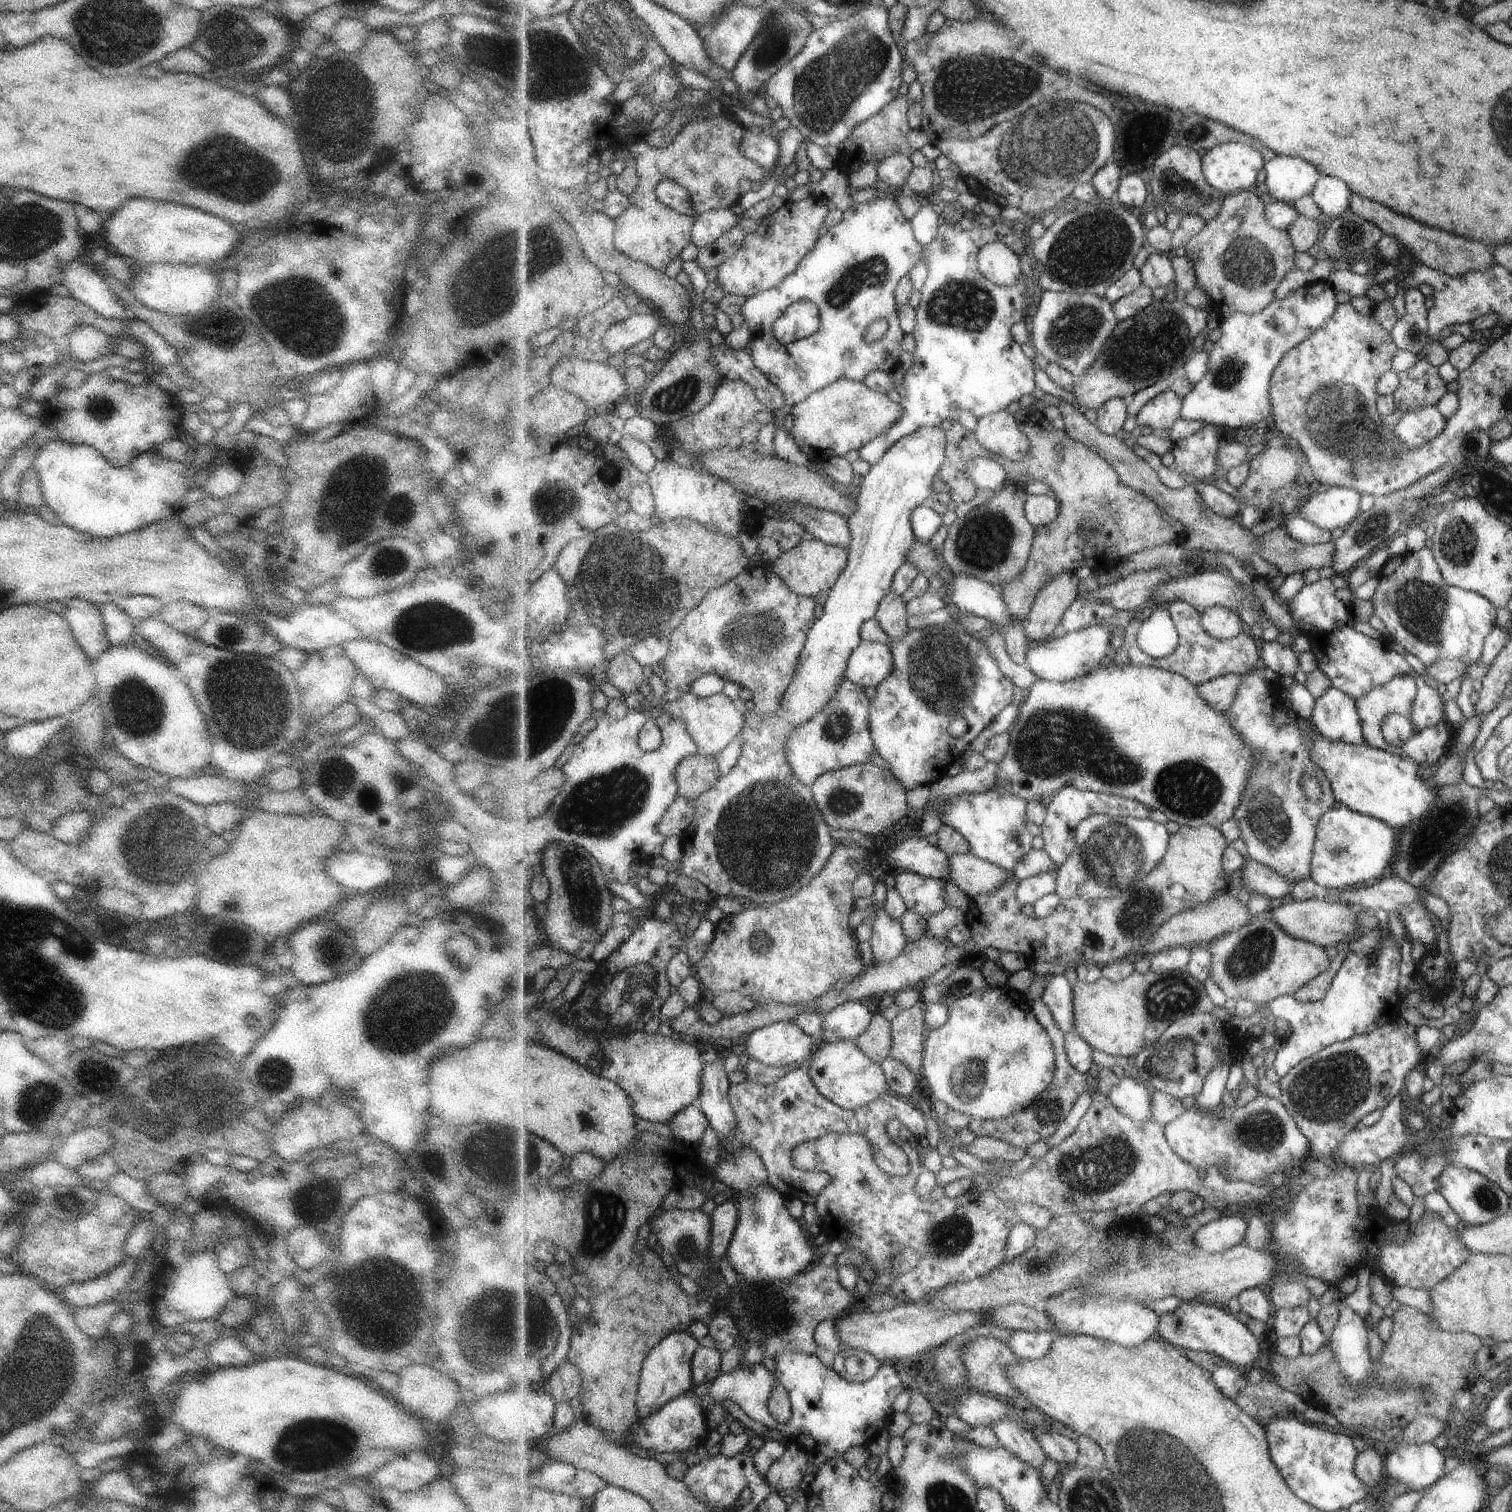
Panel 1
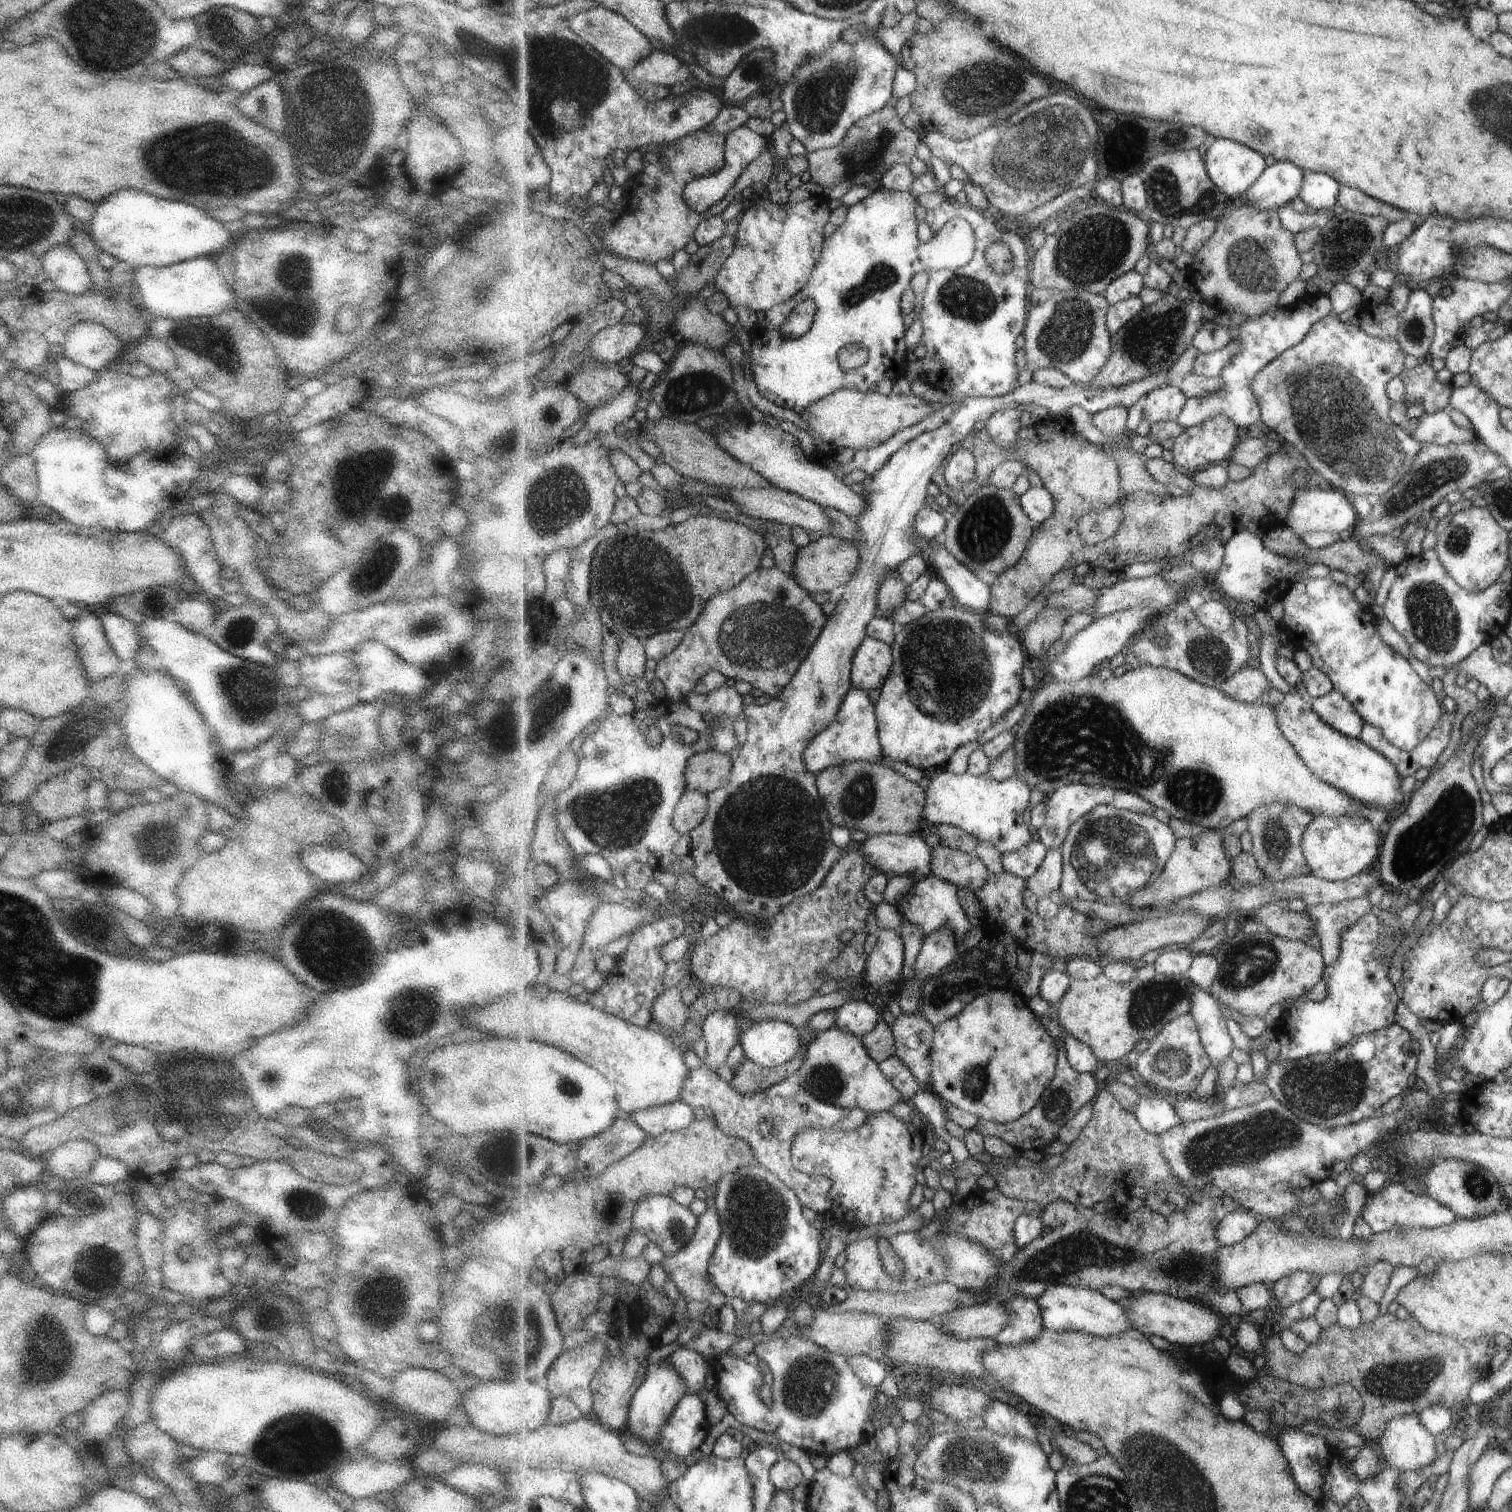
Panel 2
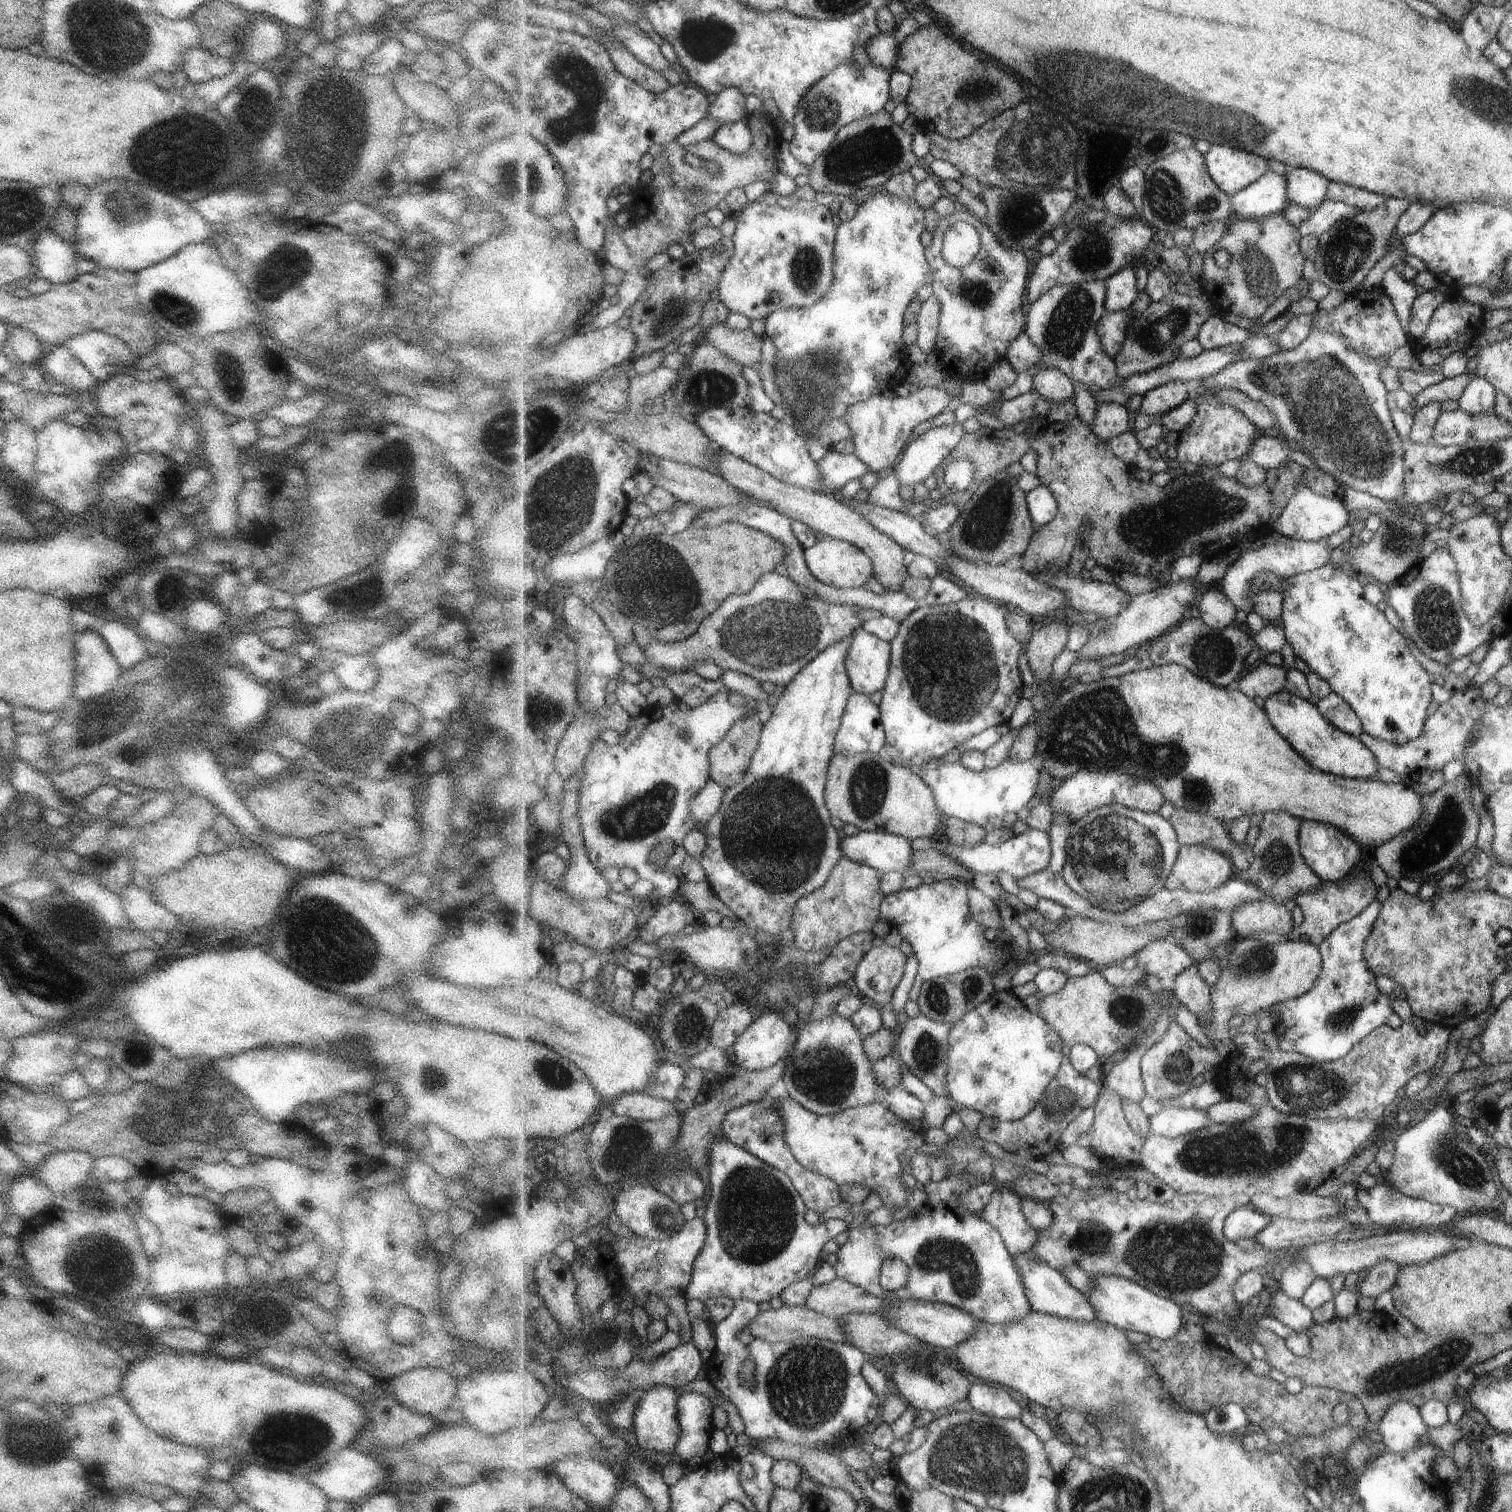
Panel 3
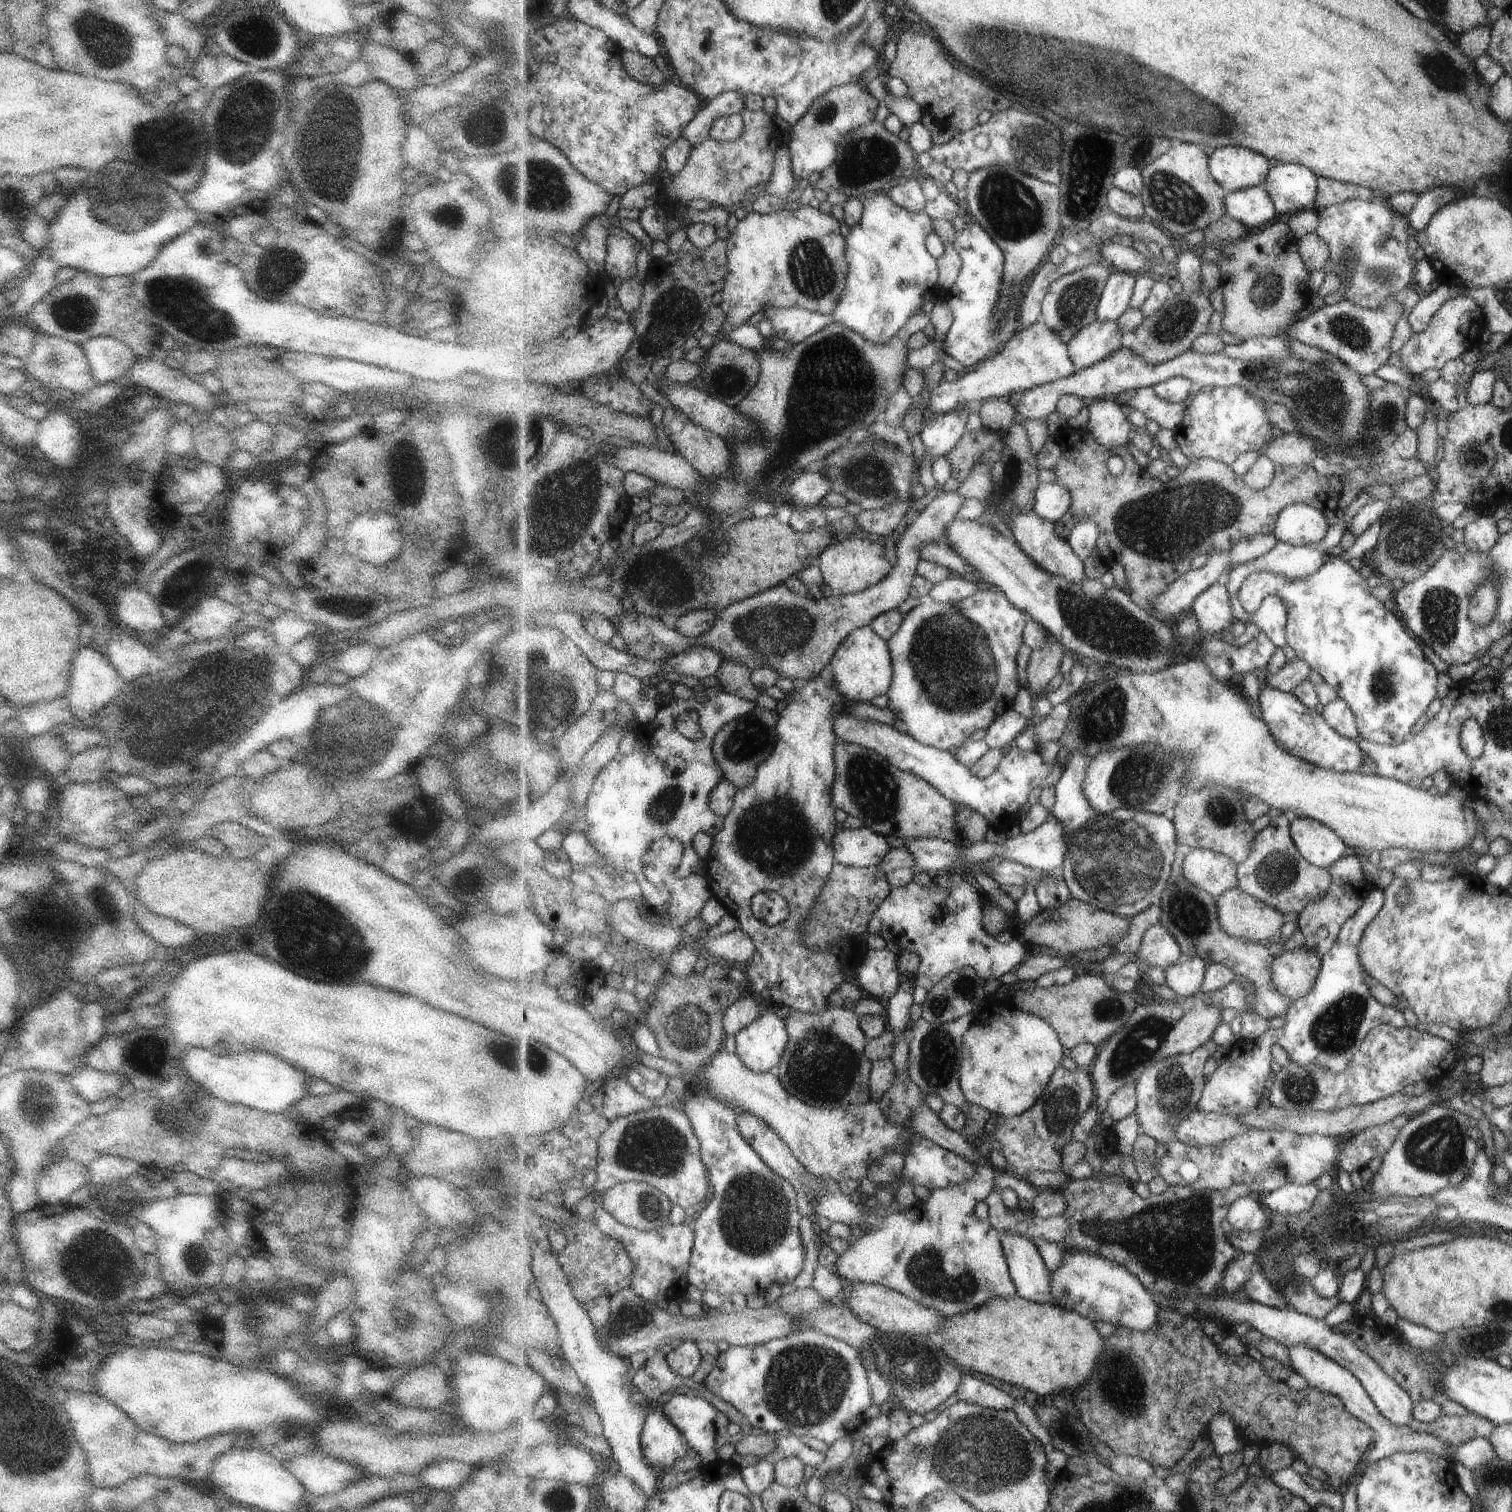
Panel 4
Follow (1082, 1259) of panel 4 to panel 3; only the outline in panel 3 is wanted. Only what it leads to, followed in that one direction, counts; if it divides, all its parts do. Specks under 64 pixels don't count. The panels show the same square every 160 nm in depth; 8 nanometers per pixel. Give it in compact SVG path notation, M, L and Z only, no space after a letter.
M1103 1275L1097 1278L1094 1287L1088 1292L1098 1318L1103 1323L1109 1323L1124 1330L1142 1332L1149 1337L1170 1339L1180 1331L1185 1324L1183 1306L1173 1299L1154 1293L1142 1284L1117 1275Z

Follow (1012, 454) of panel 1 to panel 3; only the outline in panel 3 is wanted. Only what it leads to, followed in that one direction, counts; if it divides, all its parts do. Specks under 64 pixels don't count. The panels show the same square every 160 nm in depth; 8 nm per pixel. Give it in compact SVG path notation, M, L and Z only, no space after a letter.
M1035 388L1027 391L1025 394L1019 395L1017 398L1008 400L1001 404L995 416L1007 424L1007 428L1012 428L1019 422L1029 420L1037 416L1035 414L1035 406L1039 402L1042 394Z

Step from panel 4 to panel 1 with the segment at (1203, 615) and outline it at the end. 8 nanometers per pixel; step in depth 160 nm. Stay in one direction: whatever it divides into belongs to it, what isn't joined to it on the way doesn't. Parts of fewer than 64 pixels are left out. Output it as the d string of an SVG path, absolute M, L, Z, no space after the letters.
M1225 605L1206 608L1202 612L1202 625L1211 636L1220 639L1233 638L1246 629L1240 614Z

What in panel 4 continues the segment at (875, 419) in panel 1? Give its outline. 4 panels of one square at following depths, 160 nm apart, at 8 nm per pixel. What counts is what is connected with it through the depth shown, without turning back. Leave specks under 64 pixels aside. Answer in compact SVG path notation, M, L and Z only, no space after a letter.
M1035 323L1021 330L1008 340L1001 351L985 359L977 367L965 371L956 381L943 382L930 390L927 410L929 418L962 408L969 400L987 400L1009 398L1013 393L1025 393L1032 388L1066 379L1077 372L1076 364L1071 358L1068 344L1056 330L1046 324Z

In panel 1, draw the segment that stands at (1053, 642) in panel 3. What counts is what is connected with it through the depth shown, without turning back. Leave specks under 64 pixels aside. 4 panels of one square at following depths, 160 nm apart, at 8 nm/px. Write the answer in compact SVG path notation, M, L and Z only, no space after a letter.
M1065 571L1047 583L1036 596L1030 614L1024 620L1026 635L1031 641L1045 642L1061 624L1071 604L1079 597L1079 578Z

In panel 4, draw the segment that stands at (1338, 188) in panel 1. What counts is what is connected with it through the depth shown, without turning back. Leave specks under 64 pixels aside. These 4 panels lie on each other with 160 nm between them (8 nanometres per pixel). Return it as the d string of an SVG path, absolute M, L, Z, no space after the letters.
M1278 163L1267 175L1265 186L1280 218L1315 209L1318 176L1297 163Z

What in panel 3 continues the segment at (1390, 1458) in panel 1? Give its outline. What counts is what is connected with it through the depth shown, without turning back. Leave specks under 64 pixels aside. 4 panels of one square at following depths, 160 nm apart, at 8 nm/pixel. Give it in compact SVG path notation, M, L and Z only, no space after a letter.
M1408 1400L1393 1403L1377 1425L1389 1452L1402 1453L1417 1446L1426 1426L1419 1416L1419 1407Z

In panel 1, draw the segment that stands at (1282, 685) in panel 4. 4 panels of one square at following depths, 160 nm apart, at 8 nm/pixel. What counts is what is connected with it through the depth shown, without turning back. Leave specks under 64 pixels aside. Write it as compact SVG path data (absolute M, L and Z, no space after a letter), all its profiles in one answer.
M1229 673L1198 686L1199 694L1220 711L1226 710L1235 702L1243 675Z

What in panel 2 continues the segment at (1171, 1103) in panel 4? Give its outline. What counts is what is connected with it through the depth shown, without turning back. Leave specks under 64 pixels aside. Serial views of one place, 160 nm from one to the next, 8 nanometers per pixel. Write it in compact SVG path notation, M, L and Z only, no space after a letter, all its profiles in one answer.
M1189 1012L1173 1019L1149 1042L1147 1049L1139 1054L1133 1073L1141 1083L1157 1090L1165 1088L1178 1096L1192 1096L1204 1091L1199 1080L1211 1065L1212 1060L1203 1046L1198 1024Z

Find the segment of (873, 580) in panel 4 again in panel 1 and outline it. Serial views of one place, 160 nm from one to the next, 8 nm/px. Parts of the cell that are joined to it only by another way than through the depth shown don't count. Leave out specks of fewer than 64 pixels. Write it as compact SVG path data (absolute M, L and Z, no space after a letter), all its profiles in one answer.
M819 539L802 541L790 551L779 557L771 568L787 583L787 586L797 594L813 597L819 592L829 592L839 577L846 570L850 558L850 549L841 545L832 545Z

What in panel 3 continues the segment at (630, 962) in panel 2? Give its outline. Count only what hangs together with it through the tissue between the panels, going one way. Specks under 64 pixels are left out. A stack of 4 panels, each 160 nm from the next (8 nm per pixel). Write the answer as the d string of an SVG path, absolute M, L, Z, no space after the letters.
M681 894L665 906L659 906L654 915L640 928L639 937L642 942L658 942L666 934L681 934L687 924L695 922L695 911L688 900Z

